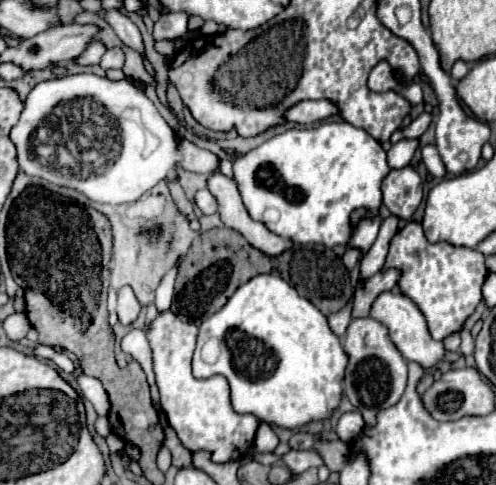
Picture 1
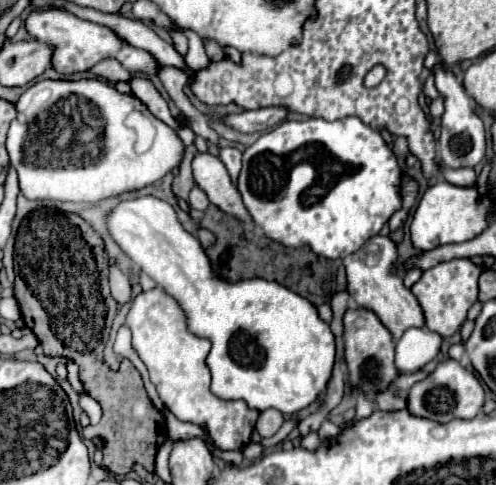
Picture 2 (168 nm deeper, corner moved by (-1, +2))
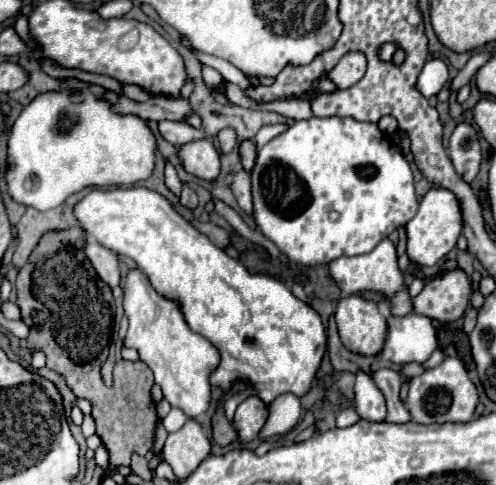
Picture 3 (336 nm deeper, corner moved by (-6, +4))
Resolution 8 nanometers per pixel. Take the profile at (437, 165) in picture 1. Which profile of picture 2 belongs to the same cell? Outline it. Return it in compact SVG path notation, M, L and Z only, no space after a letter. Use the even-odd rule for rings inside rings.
M437 160L437 166L439 166L439 172L441 176L451 182L451 184L459 184L459 186L473 186L477 182L477 176L475 176L475 170L473 168L447 168L443 166L439 160Z

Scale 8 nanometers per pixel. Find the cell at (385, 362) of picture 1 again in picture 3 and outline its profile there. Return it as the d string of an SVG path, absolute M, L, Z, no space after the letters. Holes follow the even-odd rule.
M358 294L338 300L336 324L342 344L358 354L378 354L386 338L386 318L380 314L378 304Z

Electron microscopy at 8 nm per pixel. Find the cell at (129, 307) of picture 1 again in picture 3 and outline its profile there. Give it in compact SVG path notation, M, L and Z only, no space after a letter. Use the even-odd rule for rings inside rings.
M88 238L86 246L84 246L84 254L90 260L90 264L94 266L100 280L104 280L110 288L118 286L122 276L120 276L120 268L118 268L118 256L112 250L108 250L102 244L98 244L96 240Z

